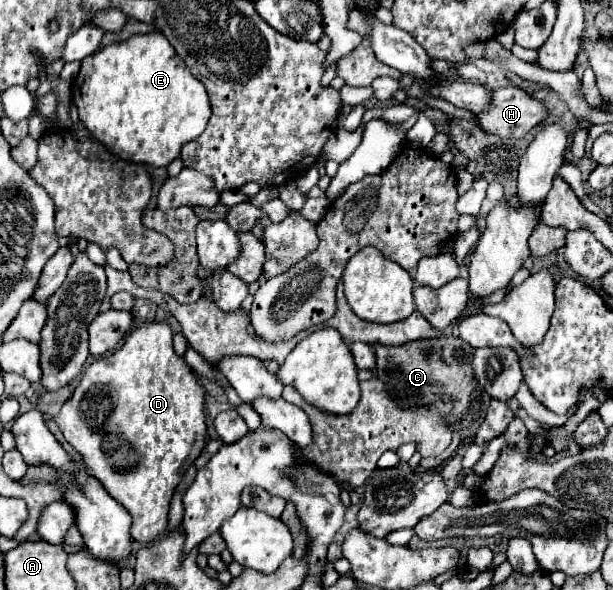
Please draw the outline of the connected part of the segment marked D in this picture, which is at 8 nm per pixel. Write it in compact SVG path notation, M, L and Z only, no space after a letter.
M145 323L141 327L137 327L135 331L129 333L127 341L123 343L123 347L119 347L115 353L109 353L105 355L103 359L97 359L93 361L93 365L89 365L81 377L81 383L77 385L77 389L73 391L71 399L63 405L59 417L55 419L61 433L65 435L65 441L83 457L89 473L103 483L103 487L107 489L107 493L117 501L121 503L129 515L133 517L133 527L131 527L131 537L141 541L141 543L151 543L155 541L157 537L165 535L167 531L167 515L169 515L169 503L171 503L171 497L173 497L173 491L175 487L181 483L187 467L199 457L201 453L201 447L203 447L203 439L205 439L205 431L207 431L207 425L205 425L205 391L195 375L193 375L193 369L185 363L183 357L179 357L175 351L173 351L173 331L169 329L167 323Z

